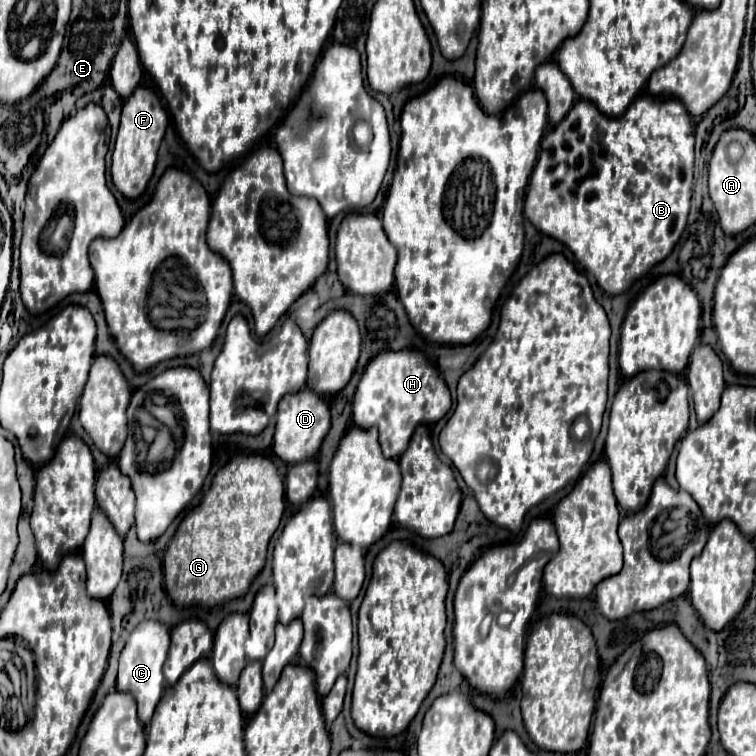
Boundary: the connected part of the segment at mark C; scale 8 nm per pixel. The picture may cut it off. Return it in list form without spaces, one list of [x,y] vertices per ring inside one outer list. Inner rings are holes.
[[[145,621],[139,623],[129,635],[121,659],[119,659],[119,677],[117,677],[117,689],[129,691],[137,701],[137,717],[143,725],[149,723],[153,717],[153,711],[165,691],[165,677],[163,677],[163,663],[167,659],[169,651],[169,627],[165,627],[159,621]]]

